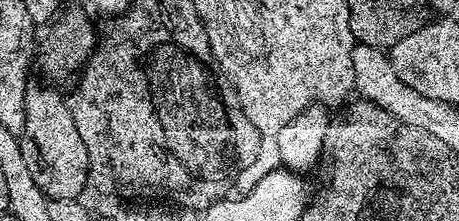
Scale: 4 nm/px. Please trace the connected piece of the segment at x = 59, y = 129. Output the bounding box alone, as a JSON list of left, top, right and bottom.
[19,80,89,202]

